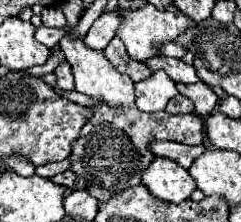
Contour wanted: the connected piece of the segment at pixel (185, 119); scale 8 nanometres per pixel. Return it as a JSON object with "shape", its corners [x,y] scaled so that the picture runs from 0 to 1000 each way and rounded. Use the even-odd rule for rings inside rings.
{"shape":[[[286,153],[245,189],[278,279],[303,306],[311,405],[344,414],[378,441],[402,441],[411,468],[378,477],[386,523],[336,577],[328,622],[295,649],[286,748],[311,784],[328,784],[361,838],[353,856],[394,883],[411,910],[452,910],[469,883],[502,874],[527,847],[585,829],[585,793],[602,757],[635,730],[627,649],[651,631],[734,631],[759,649],[842,649],[842,541],[817,514],[751,514],[710,523],[693,505],[668,514],[602,514],[560,477],[552,360],[527,333],[485,324],[461,279],[427,252],[427,234],[394,234],[344,198],[344,171],[303,180]]]}

